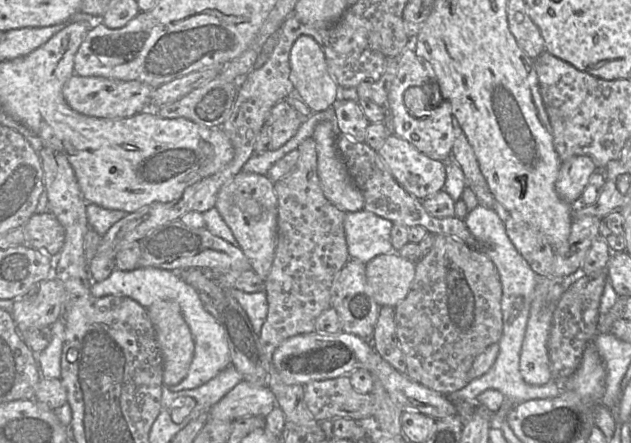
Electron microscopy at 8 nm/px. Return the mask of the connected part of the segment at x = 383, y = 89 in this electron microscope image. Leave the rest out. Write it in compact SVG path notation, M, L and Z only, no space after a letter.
M399 57L388 58L385 70L377 81L364 81L356 87L357 100L369 99L383 109L383 123L389 135L394 134L394 127L388 94L398 71L398 61Z

